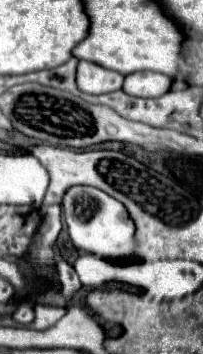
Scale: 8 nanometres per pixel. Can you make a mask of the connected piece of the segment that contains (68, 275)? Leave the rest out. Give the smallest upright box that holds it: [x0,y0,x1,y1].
[54,243,82,299]

